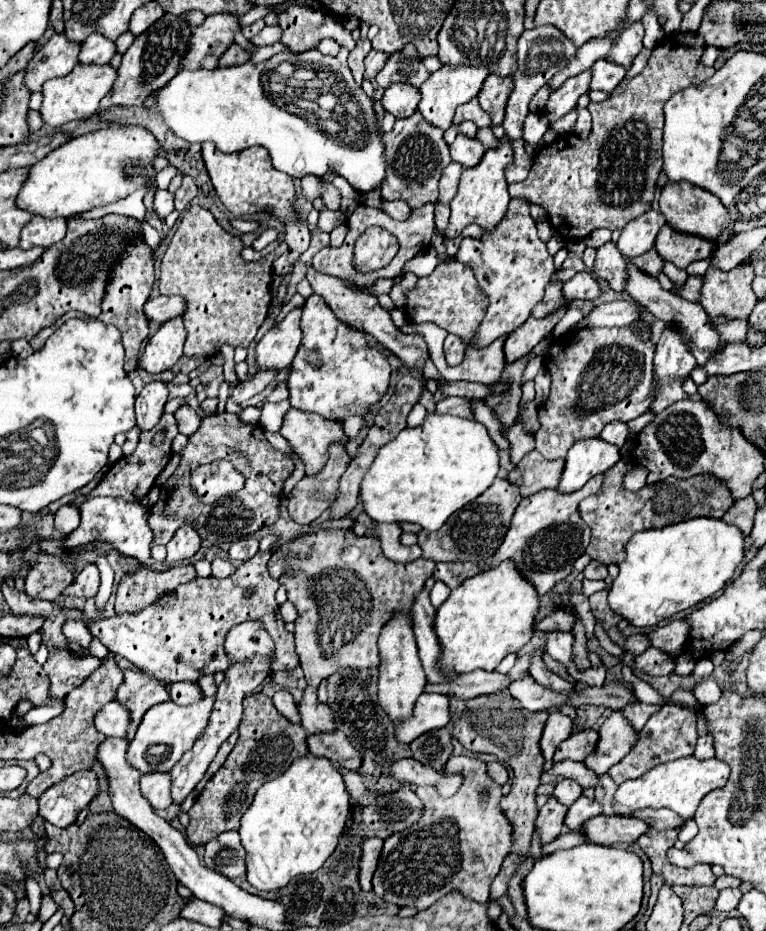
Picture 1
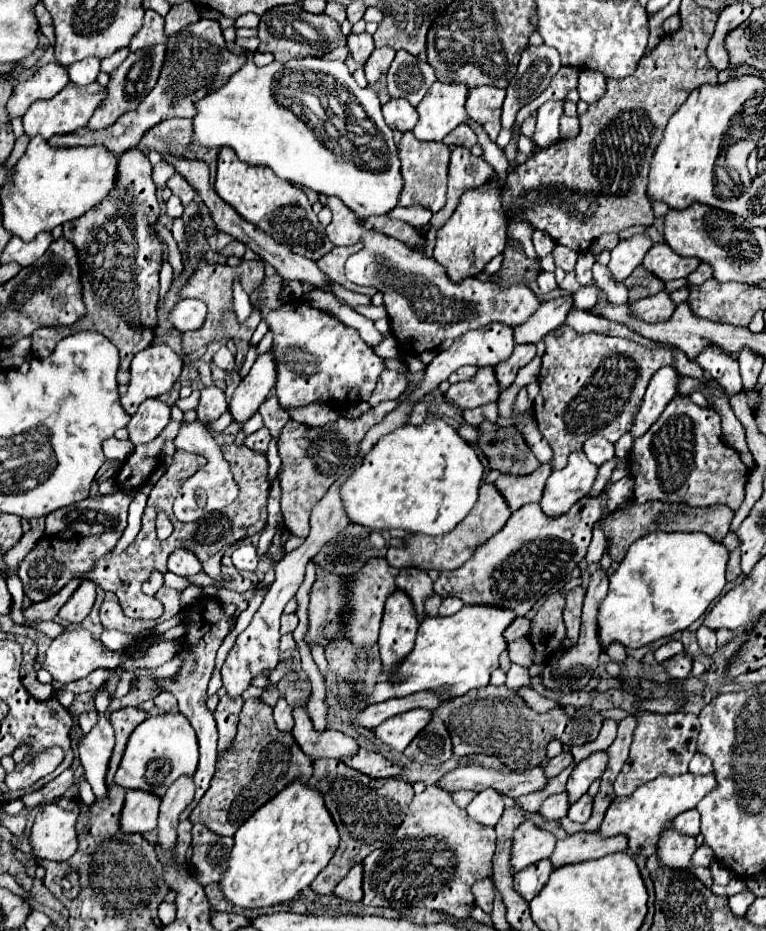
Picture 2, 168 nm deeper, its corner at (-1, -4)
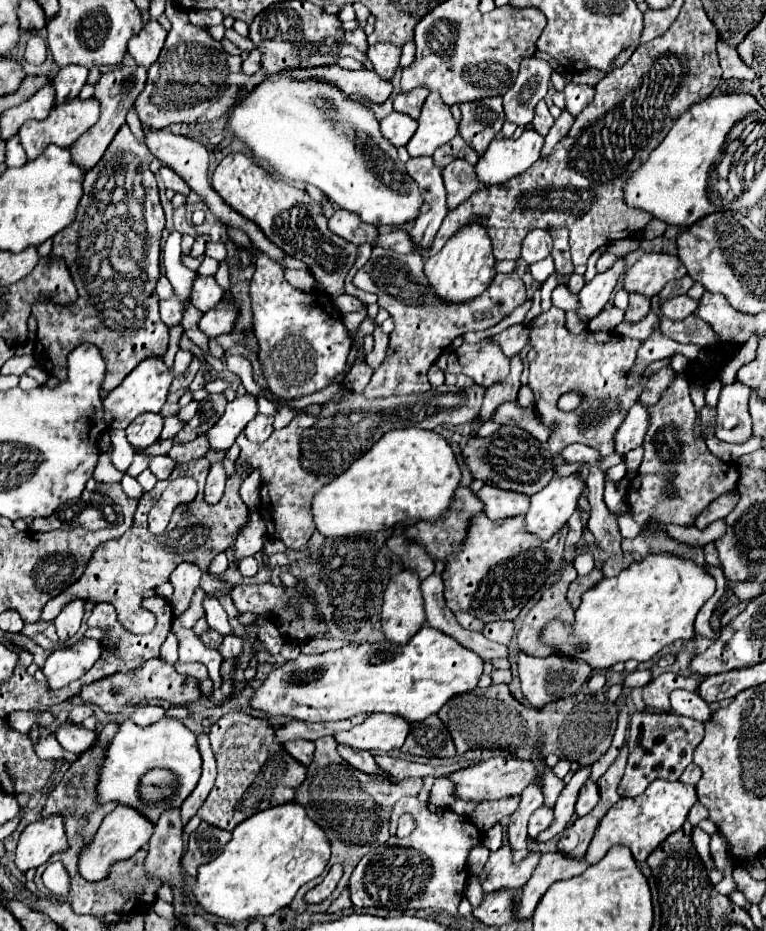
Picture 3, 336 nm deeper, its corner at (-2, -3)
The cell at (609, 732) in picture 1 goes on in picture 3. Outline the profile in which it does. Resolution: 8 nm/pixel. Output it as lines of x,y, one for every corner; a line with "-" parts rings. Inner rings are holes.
580,767
574,777
570,779
570,783
562,789
556,805
554,805
554,821
552,825
542,831
542,835
538,835
538,841
546,841
546,839
552,839
554,835
562,833
566,829
566,825
570,823
572,815
574,815
574,805
576,805
576,799
578,799
578,793
582,789
582,785
588,781
590,777
590,767

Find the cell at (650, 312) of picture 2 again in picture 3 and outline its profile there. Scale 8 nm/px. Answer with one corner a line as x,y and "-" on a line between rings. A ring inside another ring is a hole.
678,295
678,297
670,297
662,303
662,313
664,317
672,319
672,321
680,321
686,319
688,315
692,315
698,307
698,301
690,299
688,295

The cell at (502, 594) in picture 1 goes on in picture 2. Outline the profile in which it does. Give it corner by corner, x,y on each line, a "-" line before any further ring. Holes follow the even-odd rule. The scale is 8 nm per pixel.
465,606
455,616
449,618
425,618
417,632
415,648
397,668
393,668
393,676
385,670
377,676
375,690
369,696
363,696
357,708
377,704
397,696
409,696
415,692
431,690
443,692
449,688
451,698
463,696
473,688
483,688
489,684
491,672
499,666
499,654
505,650
505,628
513,622
515,614
503,608
491,606

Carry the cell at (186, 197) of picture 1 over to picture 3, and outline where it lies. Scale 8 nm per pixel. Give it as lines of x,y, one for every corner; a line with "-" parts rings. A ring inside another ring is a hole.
162,167
160,169
160,177
162,177
162,181
164,181
164,187
166,189
172,189
172,191
176,191
176,193
182,193
182,195
190,195
190,187
172,171
172,169
166,169
166,167

